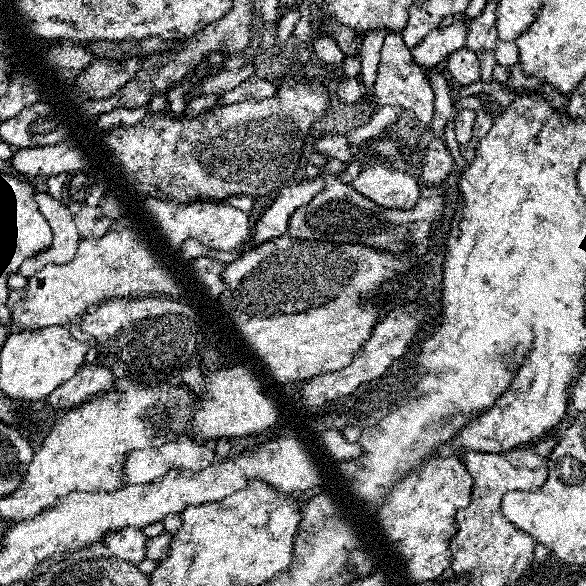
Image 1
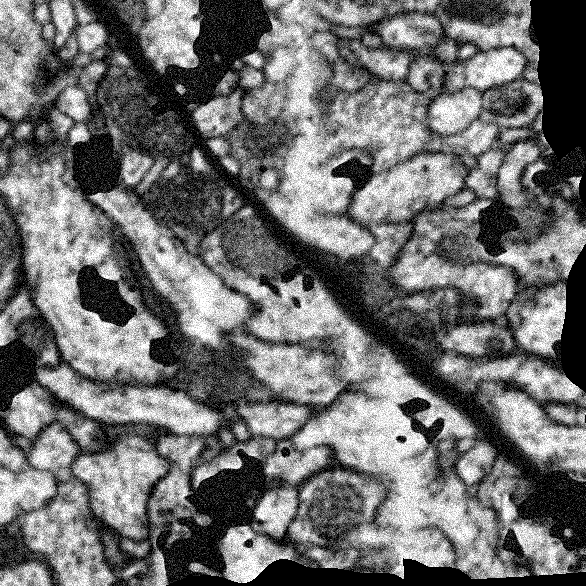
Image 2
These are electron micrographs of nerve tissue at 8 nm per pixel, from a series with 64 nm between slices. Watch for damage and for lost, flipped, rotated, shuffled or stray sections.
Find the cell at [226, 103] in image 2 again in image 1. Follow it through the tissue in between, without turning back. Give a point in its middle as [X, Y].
[333, 145]

